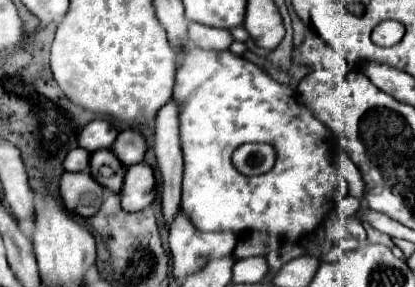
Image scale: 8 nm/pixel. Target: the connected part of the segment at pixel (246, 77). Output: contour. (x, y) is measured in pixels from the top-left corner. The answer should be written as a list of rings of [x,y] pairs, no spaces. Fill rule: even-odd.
[[[189,45],[181,55],[181,65],[175,75],[173,97],[181,109],[181,147],[185,159],[182,179],[181,207],[199,231],[235,231],[237,235],[249,231],[267,231],[297,241],[303,233],[315,231],[327,215],[333,201],[339,175],[327,159],[327,127],[313,117],[309,109],[297,103],[291,87],[275,81],[263,67],[251,63],[231,51],[205,51]],[[243,143],[273,143],[277,161],[271,171],[247,177],[231,165],[231,153]]]

